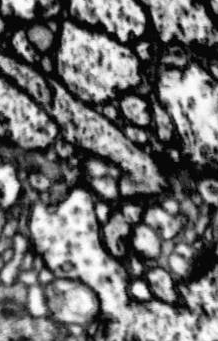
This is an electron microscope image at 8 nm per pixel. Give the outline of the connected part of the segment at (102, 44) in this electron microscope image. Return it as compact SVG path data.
M70 19L62 21L52 59L56 77L66 85L66 89L70 89L70 93L74 93L80 101L94 107L122 99L142 81L140 61L130 45L122 45L102 31L80 27Z

